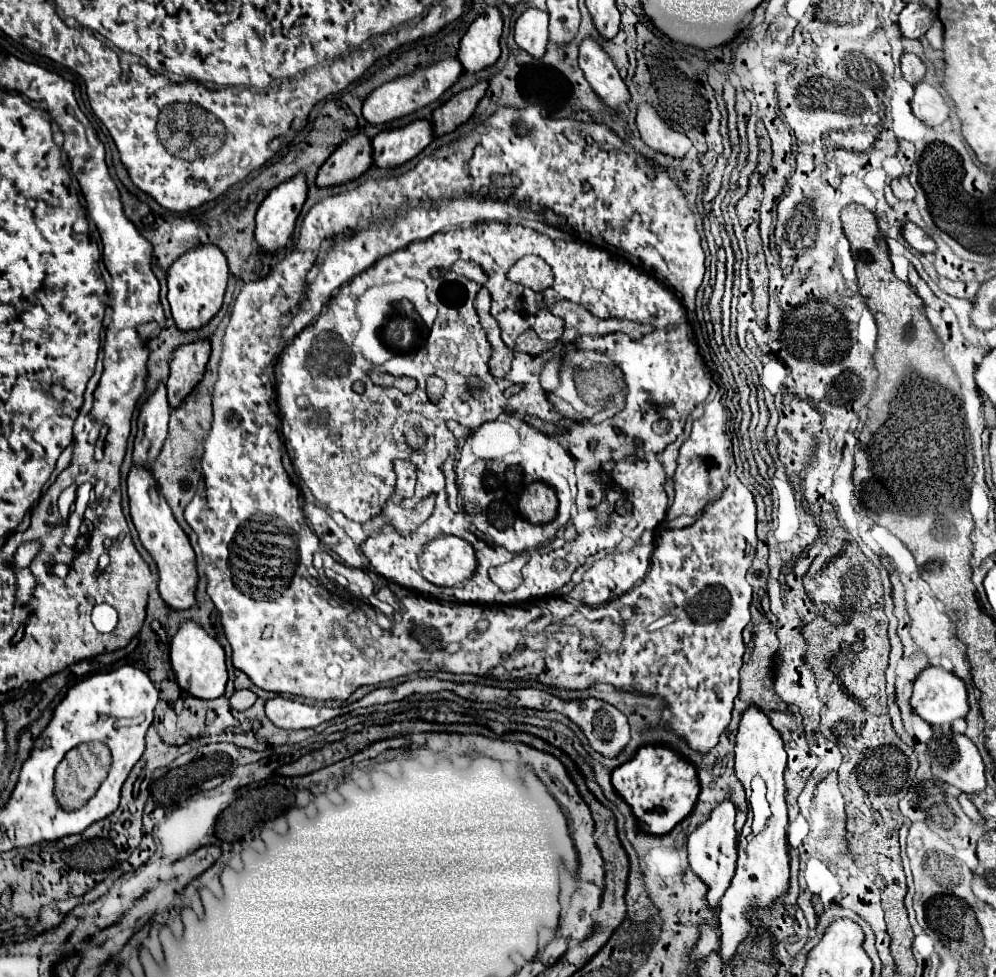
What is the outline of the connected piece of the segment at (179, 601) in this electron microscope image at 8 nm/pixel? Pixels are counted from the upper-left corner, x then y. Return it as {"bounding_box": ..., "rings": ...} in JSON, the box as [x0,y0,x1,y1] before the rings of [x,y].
{"bounding_box":[127,465,197,609],"rings":[[[133,465],[127,477],[127,495],[131,507],[131,519],[139,533],[143,547],[151,553],[159,571],[159,593],[163,601],[173,609],[189,609],[195,603],[195,587],[197,587],[197,571],[195,571],[195,551],[191,549],[189,537],[175,521],[171,507],[167,505],[157,481],[151,471],[145,467]]]}

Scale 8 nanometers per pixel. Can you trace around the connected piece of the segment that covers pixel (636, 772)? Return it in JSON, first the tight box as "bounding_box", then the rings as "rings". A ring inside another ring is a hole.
{"bounding_box":[611,745,699,835],"rings":[[[643,745],[635,751],[633,759],[613,769],[611,775],[615,791],[633,807],[639,825],[653,835],[669,833],[679,821],[683,821],[699,795],[697,769],[681,753],[673,751],[669,745]],[[655,807],[663,807],[663,813],[657,813]]]}

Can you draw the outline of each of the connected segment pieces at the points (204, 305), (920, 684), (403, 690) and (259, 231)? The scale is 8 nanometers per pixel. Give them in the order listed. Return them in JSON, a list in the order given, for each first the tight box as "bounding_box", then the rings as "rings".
[{"bounding_box":[167,245,229,331],"rings":[[[201,245],[183,253],[169,269],[167,269],[167,299],[171,303],[171,313],[175,325],[183,331],[199,329],[205,325],[223,305],[223,295],[229,279],[227,259],[219,247]]]},{"bounding_box":[911,667,969,733],"rings":[[[927,667],[919,677],[917,681],[913,683],[913,695],[911,695],[911,707],[913,711],[925,719],[931,727],[943,731],[943,733],[949,733],[951,731],[951,725],[955,719],[963,719],[967,717],[969,713],[969,701],[967,701],[967,689],[965,689],[965,683],[941,669],[941,667]]]},{"bounding_box":[365,679,439,705],"rings":[[[409,679],[397,687],[387,687],[387,689],[377,689],[369,695],[365,695],[365,705],[371,703],[389,703],[389,701],[401,701],[413,693],[435,693],[439,691],[439,679]]]},{"bounding_box":[255,173,309,253],"rings":[[[305,173],[295,175],[293,179],[287,179],[281,185],[277,185],[273,191],[269,191],[269,195],[265,197],[265,201],[257,211],[257,229],[255,229],[255,239],[265,253],[275,253],[289,243],[295,227],[295,219],[301,213],[301,207],[307,199],[307,191],[309,191],[309,185],[307,185]]]}]

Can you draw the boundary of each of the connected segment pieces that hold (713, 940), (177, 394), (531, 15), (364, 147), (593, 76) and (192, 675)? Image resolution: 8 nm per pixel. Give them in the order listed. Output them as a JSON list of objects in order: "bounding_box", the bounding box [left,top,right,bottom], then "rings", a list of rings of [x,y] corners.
[{"bounding_box":[693,925,719,959],"rings":[[[701,925],[701,937],[697,947],[693,949],[693,959],[701,959],[711,951],[719,951],[719,937],[717,931],[709,925]]]},{"bounding_box":[167,339,211,407],"rings":[[[199,339],[193,343],[179,345],[169,361],[169,379],[167,379],[167,391],[169,391],[169,405],[179,407],[187,393],[201,381],[205,365],[209,361],[211,345],[209,339]]]},{"bounding_box":[515,9,549,57],"rings":[[[527,9],[515,23],[515,41],[533,57],[543,57],[549,43],[549,13]]]},{"bounding_box":[315,133,373,187],"rings":[[[357,133],[349,137],[345,143],[341,143],[341,147],[337,147],[337,151],[323,163],[315,183],[319,187],[345,183],[349,179],[363,175],[371,167],[371,163],[373,163],[371,139],[363,133]]]},{"bounding_box":[579,37,629,107],"rings":[[[585,37],[579,45],[579,67],[605,105],[621,107],[629,101],[627,85],[623,83],[613,59],[593,37]]]},{"bounding_box":[171,619,227,699],"rings":[[[185,619],[171,639],[171,667],[177,675],[181,689],[191,693],[199,699],[217,699],[225,693],[227,685],[227,665],[225,665],[225,651],[221,643],[211,637],[199,623],[193,619]]]}]

